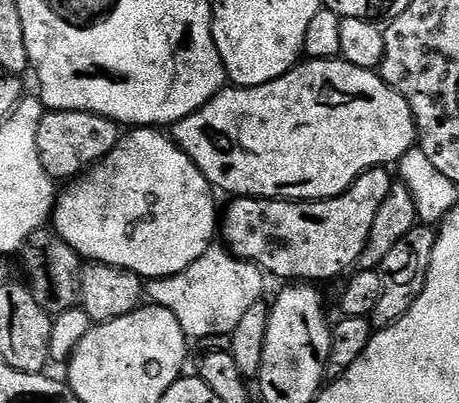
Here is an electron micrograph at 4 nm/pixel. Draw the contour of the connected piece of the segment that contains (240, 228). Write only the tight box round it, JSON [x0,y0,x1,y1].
[223,166,395,282]

